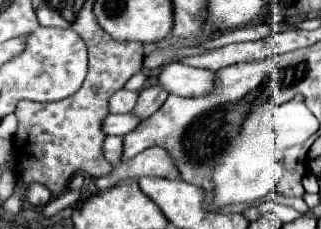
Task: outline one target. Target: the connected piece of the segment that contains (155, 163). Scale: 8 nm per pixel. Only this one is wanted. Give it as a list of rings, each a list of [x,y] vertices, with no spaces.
[[[152,147],[142,151],[140,155],[128,159],[120,167],[114,167],[114,171],[106,177],[96,179],[98,189],[110,189],[122,179],[140,179],[140,177],[164,177],[164,179],[178,179],[178,171],[174,163],[168,159],[166,151],[160,151],[160,147]]]

